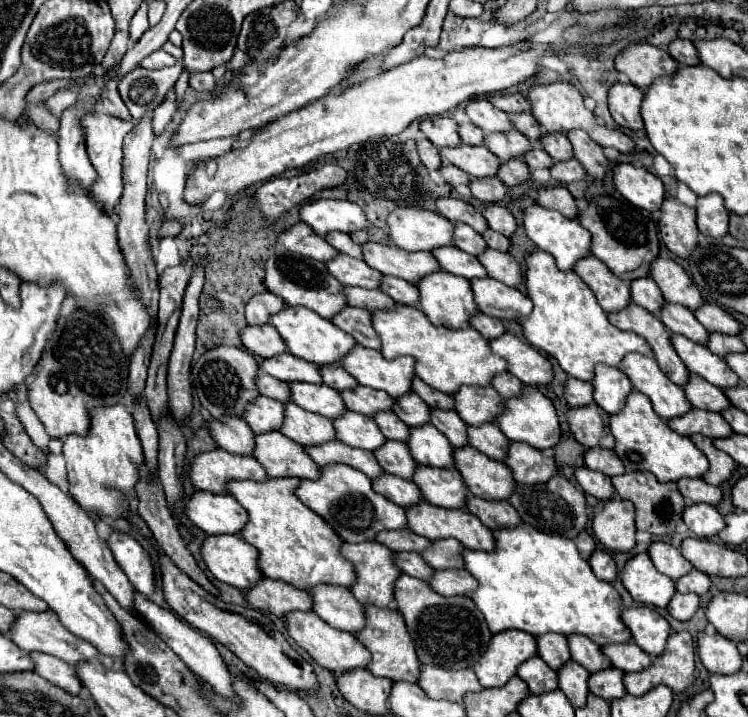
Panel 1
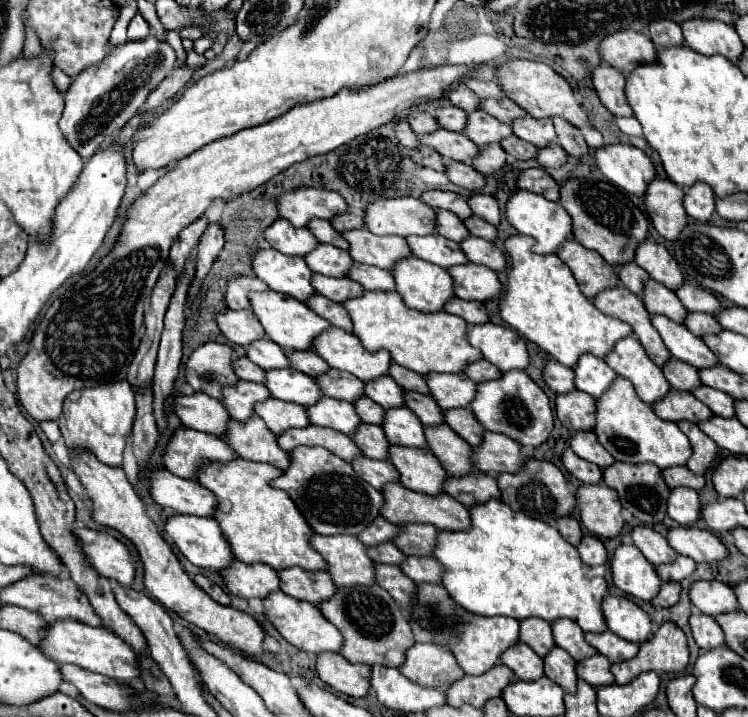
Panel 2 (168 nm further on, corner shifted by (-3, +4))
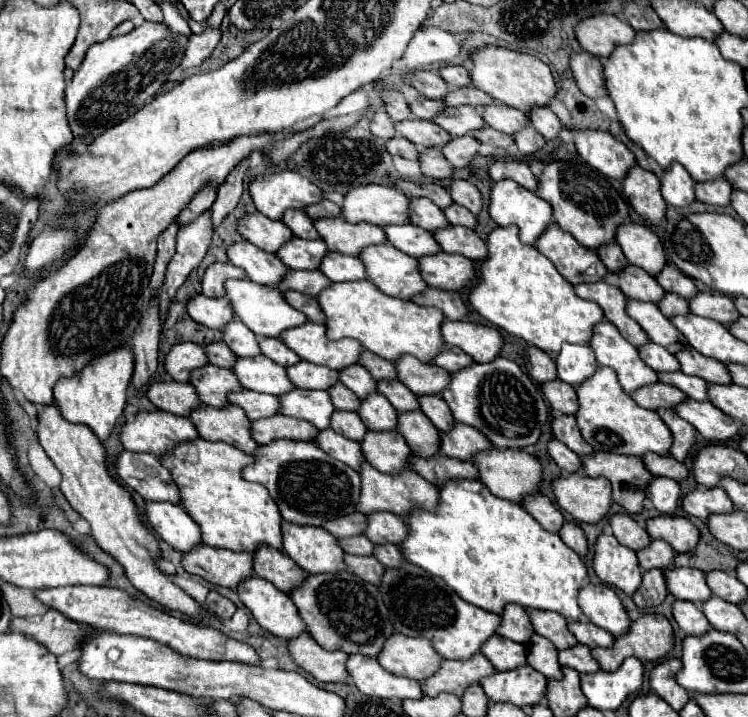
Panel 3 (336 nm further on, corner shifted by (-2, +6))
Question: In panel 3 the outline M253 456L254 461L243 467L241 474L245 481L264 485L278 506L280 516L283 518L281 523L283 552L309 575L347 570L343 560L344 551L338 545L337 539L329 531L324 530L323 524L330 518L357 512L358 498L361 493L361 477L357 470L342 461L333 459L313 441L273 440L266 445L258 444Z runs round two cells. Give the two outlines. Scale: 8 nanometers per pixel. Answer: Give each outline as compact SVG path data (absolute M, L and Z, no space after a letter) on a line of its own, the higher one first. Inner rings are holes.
M280 439L259 445L254 461L242 468L245 481L264 485L283 520L300 525L323 526L330 518L357 512L361 477L357 470L327 455L313 441Z
M282 520L282 550L306 574L347 570L344 551L323 526L300 525Z

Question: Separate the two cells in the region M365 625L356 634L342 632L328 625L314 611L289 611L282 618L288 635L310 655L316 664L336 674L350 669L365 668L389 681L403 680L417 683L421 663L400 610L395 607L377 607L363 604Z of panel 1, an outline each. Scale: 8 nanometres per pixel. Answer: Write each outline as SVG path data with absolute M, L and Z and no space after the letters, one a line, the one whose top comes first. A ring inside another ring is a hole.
M371 603L363 604L365 625L354 634L358 642L368 650L369 658L365 669L378 677L384 677L389 681L403 680L409 683L417 683L421 663L416 654L415 646L400 610L395 607L377 607Z
M289 611L282 619L285 621L288 635L295 643L304 649L316 664L333 674L365 668L371 658L366 647L358 642L354 634L334 629L314 611Z

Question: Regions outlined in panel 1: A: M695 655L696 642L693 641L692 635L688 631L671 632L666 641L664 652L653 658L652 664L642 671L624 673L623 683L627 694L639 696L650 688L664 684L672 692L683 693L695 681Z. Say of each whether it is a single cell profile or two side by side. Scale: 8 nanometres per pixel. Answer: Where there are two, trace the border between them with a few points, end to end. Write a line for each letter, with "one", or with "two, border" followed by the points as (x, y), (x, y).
A: one

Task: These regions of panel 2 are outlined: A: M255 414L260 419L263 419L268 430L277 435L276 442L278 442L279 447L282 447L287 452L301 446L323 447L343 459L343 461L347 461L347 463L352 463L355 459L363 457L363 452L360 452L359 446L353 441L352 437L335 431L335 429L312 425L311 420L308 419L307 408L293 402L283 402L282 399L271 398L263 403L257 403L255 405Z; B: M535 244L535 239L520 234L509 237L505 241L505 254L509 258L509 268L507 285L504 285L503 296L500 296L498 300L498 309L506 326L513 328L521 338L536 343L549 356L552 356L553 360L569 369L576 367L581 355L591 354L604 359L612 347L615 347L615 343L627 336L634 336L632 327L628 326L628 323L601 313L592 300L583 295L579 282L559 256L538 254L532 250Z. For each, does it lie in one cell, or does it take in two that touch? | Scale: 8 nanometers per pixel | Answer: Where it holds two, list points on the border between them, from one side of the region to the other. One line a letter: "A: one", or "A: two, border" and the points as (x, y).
A: two, border (311, 424), (302, 428), (288, 428), (277, 436)
B: one

